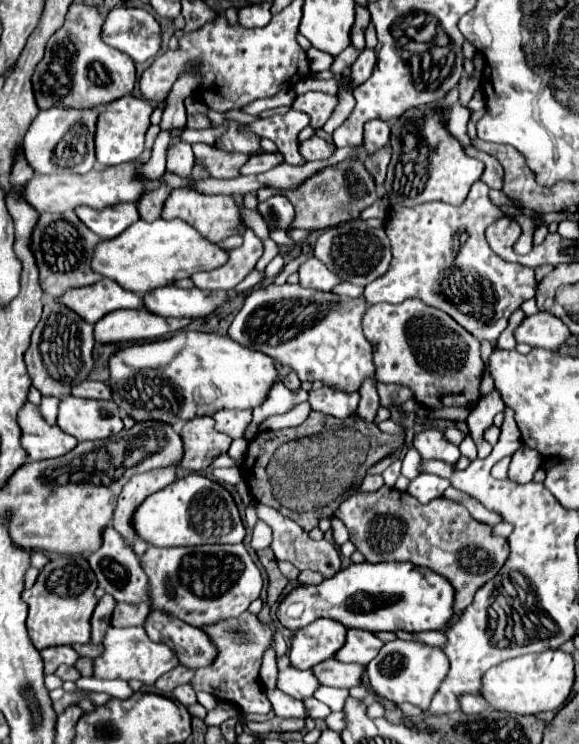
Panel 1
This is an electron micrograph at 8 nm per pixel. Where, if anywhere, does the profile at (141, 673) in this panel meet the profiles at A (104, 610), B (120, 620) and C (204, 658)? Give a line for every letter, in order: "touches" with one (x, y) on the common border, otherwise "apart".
A: touches (105, 634)
B: touches (126, 626)
C: touches (161, 643)

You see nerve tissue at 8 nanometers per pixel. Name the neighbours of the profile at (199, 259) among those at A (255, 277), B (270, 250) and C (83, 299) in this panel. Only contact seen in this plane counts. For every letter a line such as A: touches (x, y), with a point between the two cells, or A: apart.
A: apart
B: apart
C: touches (122, 286)

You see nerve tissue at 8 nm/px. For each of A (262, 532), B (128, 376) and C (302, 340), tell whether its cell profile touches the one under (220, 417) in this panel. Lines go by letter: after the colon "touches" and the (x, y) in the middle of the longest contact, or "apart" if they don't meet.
A: apart
B: touches (231, 408)
C: apart

